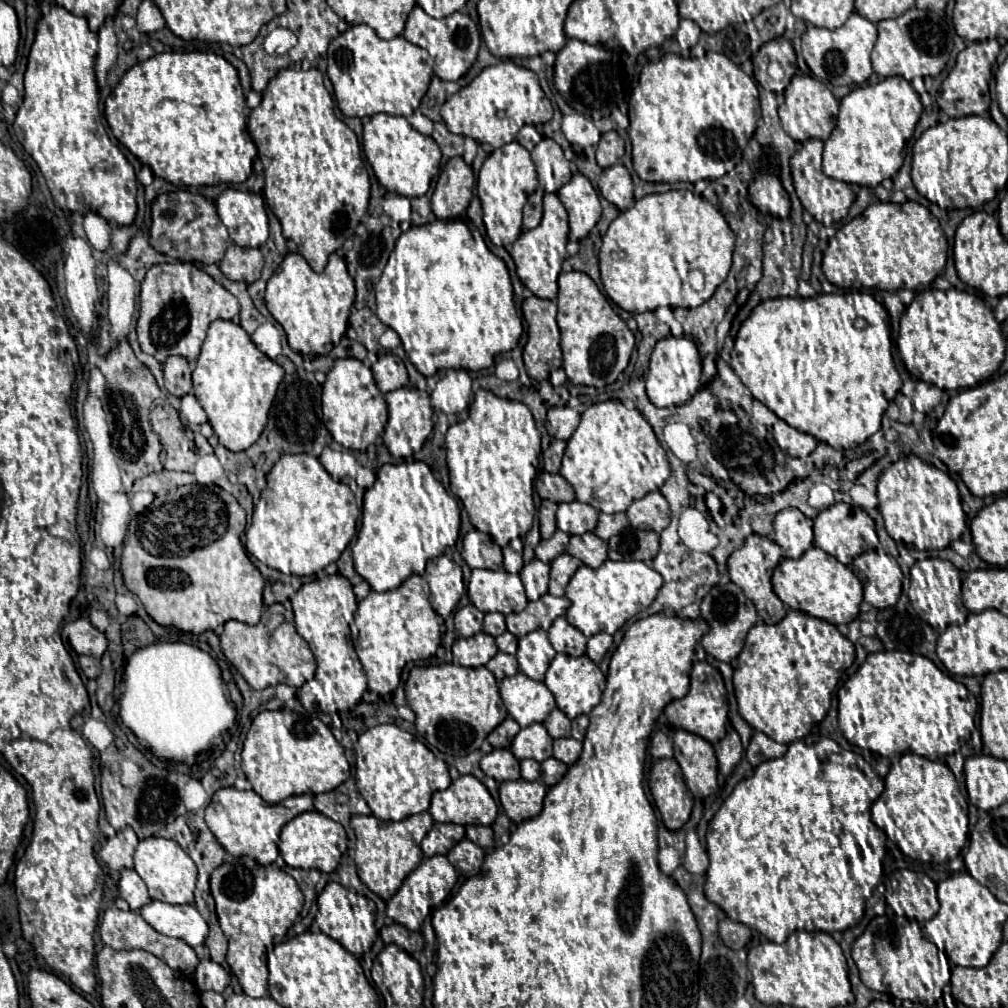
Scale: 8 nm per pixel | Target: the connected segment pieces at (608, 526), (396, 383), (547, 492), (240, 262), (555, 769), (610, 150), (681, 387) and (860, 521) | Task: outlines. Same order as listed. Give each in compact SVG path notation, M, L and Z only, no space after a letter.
M623 512L619 514L599 514L599 524L595 528L595 534L609 542L609 538L617 536L621 530L627 528L627 516Z
M393 354L381 356L371 366L371 372L373 372L373 378L377 382L377 388L383 394L407 386L407 370L405 370L405 364L399 356L393 356Z
M542 471L538 474L534 487L542 499L549 499L557 504L575 500L571 484L560 474L549 474Z
M231 244L227 248L225 258L219 262L219 270L235 282L255 282L261 278L263 268L263 254L255 248L241 248Z
M549 758L545 762L541 762L541 782L551 788L555 786L567 772L567 766L563 762L557 762L555 758Z
M617 132L601 134L601 142L597 146L597 164L601 168L609 168L617 164L623 156L623 140Z
M667 336L659 340L653 348L651 362L649 362L649 374L647 374L647 396L651 404L659 408L681 406L693 398L699 386L701 386L701 358L699 358L699 352L693 340L685 336L681 338Z
M839 502L839 504L833 504L825 510L821 510L815 518L813 532L815 532L815 546L825 550L827 554L835 556L845 566L849 566L857 556L873 550L879 544L873 518L867 512L863 512L859 506L845 504L845 502Z

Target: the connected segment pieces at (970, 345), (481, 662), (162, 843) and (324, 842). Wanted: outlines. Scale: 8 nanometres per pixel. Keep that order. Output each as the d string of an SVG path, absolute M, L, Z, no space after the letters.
M931 288L915 296L901 316L897 348L903 364L917 380L941 390L959 390L987 382L999 370L1005 356L1005 338L981 298L955 288Z
M479 632L479 634L471 636L471 638L459 638L453 644L455 662L465 666L465 668L485 666L495 654L497 654L495 638L485 634L485 632Z
M145 838L139 842L135 850L135 872L141 876L141 880L147 884L149 896L159 902L167 904L193 904L193 892L195 892L195 880L197 880L197 868L189 854L183 852L183 848L175 840L165 838Z
M303 812L283 826L279 852L289 868L315 868L319 872L333 872L341 860L341 842L347 842L347 834L339 822L333 822L321 812Z

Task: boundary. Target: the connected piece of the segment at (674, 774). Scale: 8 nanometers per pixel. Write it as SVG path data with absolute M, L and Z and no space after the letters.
M661 758L653 764L649 772L649 788L663 824L669 830L679 830L691 816L693 800L675 758Z

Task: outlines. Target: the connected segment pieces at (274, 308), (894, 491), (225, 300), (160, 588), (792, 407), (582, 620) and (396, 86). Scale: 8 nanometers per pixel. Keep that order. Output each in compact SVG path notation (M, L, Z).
M287 254L273 278L269 278L265 292L267 310L283 326L291 350L303 356L327 356L341 342L353 302L355 284L347 274L345 260L337 254L329 256L329 264L321 274L313 272L301 254Z
M905 456L881 474L877 498L885 528L897 544L913 546L917 550L943 550L959 540L967 528L957 484L949 474L921 462L917 456Z
M177 262L177 264L157 264L147 270L143 282L141 282L141 300L139 300L139 320L137 320L137 336L139 346L145 354L155 356L157 362L165 362L169 356L181 356L189 362L193 362L199 356L201 344L205 340L207 328L213 320L231 320L239 314L239 302L237 298L227 292L221 284L217 284L209 274L199 270L193 264Z
M181 486L171 502L157 508L149 506L129 522L121 554L123 582L127 590L139 596L147 614L161 626L173 626L189 634L203 634L207 628L215 630L227 620L239 620L253 626L259 622L265 608L261 604L263 578L239 540L243 530L245 510L229 492L219 486Z
M863 292L765 300L741 324L729 364L753 398L795 430L811 434L835 450L857 448L881 430L883 412L901 388L901 376L891 356L889 322L884 305Z
M607 560L599 568L579 566L579 570L567 584L565 596L571 600L571 608L567 610L565 618L587 638L599 632L615 634L629 618L645 610L655 600L661 584L663 584L661 574L657 574L645 562L637 560L623 560L623 562Z
M367 24L349 26L339 34L327 52L327 76L333 84L335 100L345 116L373 116L377 112L393 116L411 116L425 96L431 76L433 58L403 36L381 40Z

